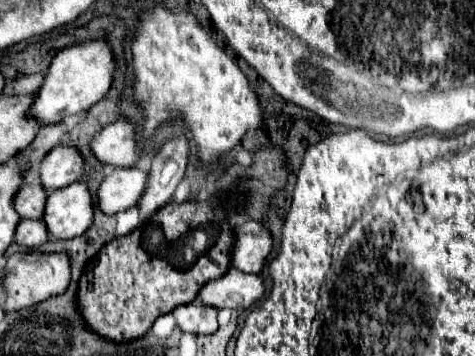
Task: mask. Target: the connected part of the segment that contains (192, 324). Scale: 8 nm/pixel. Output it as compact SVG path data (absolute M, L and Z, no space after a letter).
M187 303L173 309L173 317L183 333L209 335L217 331L217 311L197 303Z

